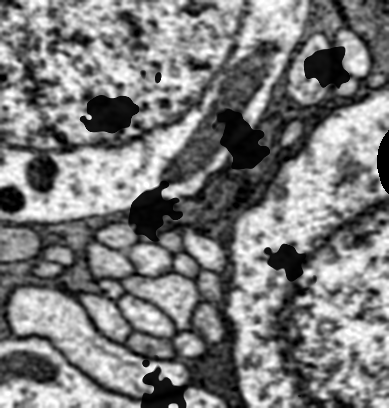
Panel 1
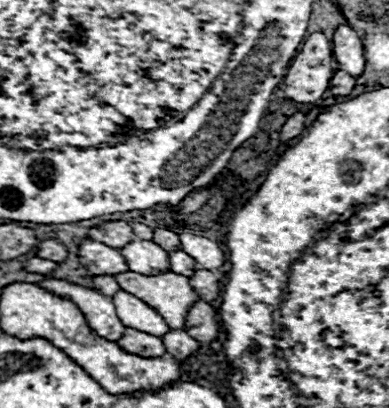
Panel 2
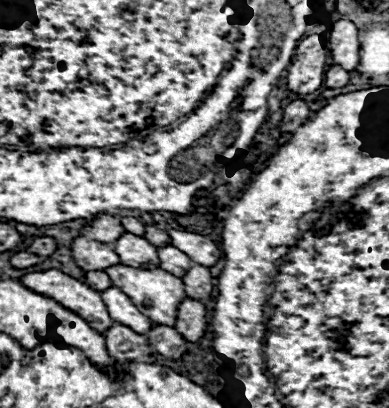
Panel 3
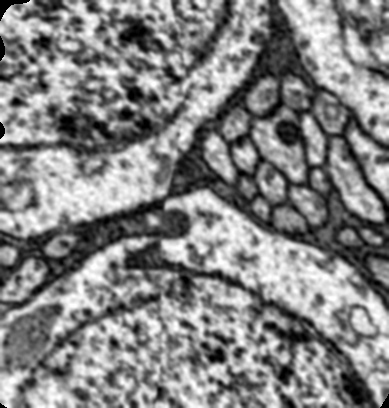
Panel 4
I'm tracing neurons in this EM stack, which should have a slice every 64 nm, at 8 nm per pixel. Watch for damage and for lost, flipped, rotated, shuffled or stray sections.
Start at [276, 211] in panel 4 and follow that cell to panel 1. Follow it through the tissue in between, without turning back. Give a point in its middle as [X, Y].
[121, 237]

